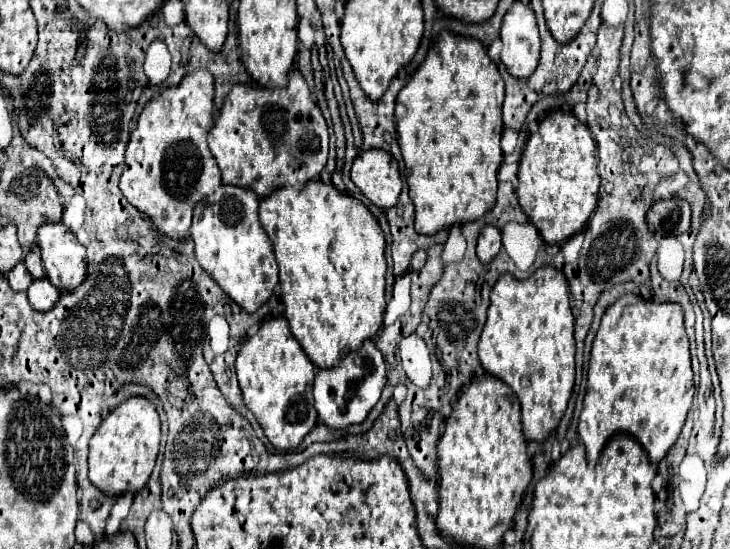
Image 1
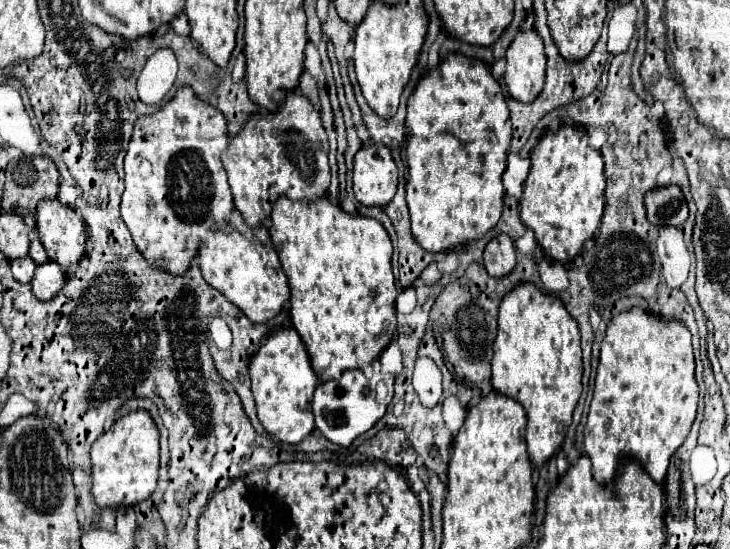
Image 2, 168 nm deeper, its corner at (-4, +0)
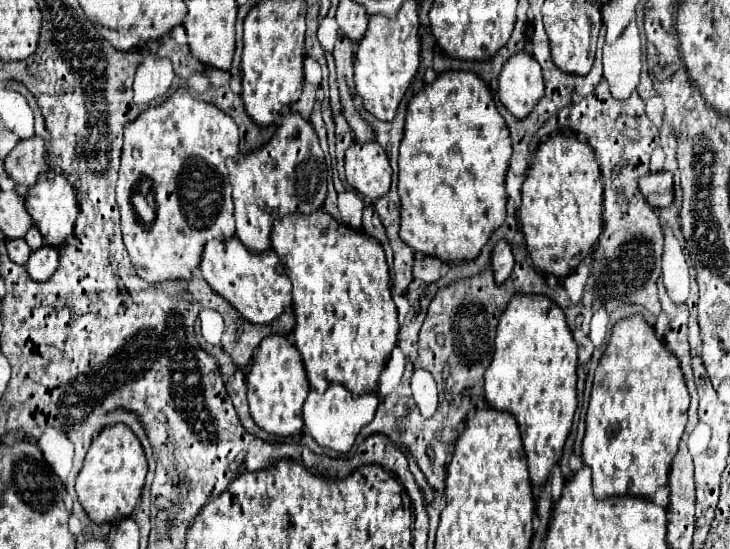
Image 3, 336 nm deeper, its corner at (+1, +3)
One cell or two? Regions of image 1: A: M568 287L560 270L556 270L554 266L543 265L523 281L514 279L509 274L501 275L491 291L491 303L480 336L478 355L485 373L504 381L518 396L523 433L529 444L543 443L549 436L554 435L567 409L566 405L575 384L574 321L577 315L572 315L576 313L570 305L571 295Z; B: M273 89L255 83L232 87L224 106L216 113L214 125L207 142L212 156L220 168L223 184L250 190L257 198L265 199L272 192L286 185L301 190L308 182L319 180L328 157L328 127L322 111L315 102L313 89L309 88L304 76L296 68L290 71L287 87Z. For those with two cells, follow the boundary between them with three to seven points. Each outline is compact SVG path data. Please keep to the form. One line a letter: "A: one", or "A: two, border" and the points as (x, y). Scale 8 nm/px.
A: one
B: one

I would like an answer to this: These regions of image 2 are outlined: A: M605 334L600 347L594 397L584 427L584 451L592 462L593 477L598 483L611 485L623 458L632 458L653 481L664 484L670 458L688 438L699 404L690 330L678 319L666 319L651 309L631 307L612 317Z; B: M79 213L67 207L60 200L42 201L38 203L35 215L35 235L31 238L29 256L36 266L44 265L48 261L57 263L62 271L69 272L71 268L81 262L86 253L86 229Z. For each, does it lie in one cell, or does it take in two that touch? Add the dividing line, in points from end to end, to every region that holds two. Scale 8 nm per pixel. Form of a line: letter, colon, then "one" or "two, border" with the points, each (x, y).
A: one
B: two, border (35, 235), (38, 237), (49, 259)

